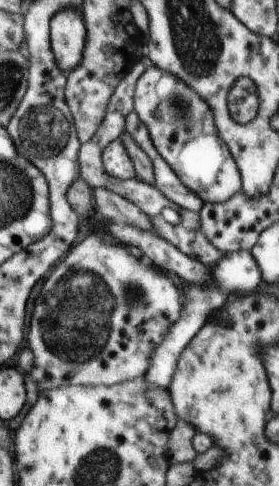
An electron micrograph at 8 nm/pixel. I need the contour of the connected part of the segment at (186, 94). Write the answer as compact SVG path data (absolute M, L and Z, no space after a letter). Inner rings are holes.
M148 66L138 76L132 92L132 111L148 132L162 160L177 174L186 190L203 203L226 202L240 191L236 161L228 146L218 138L210 108L178 77L164 69Z

